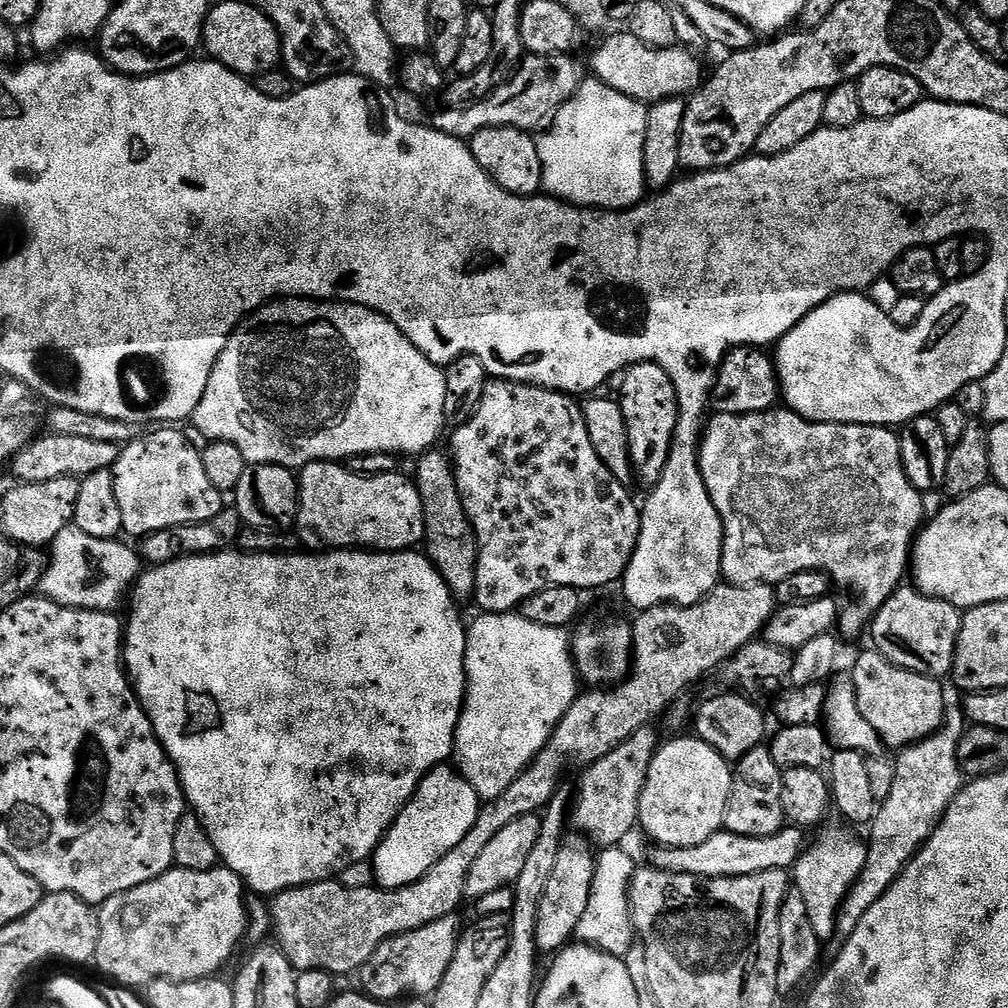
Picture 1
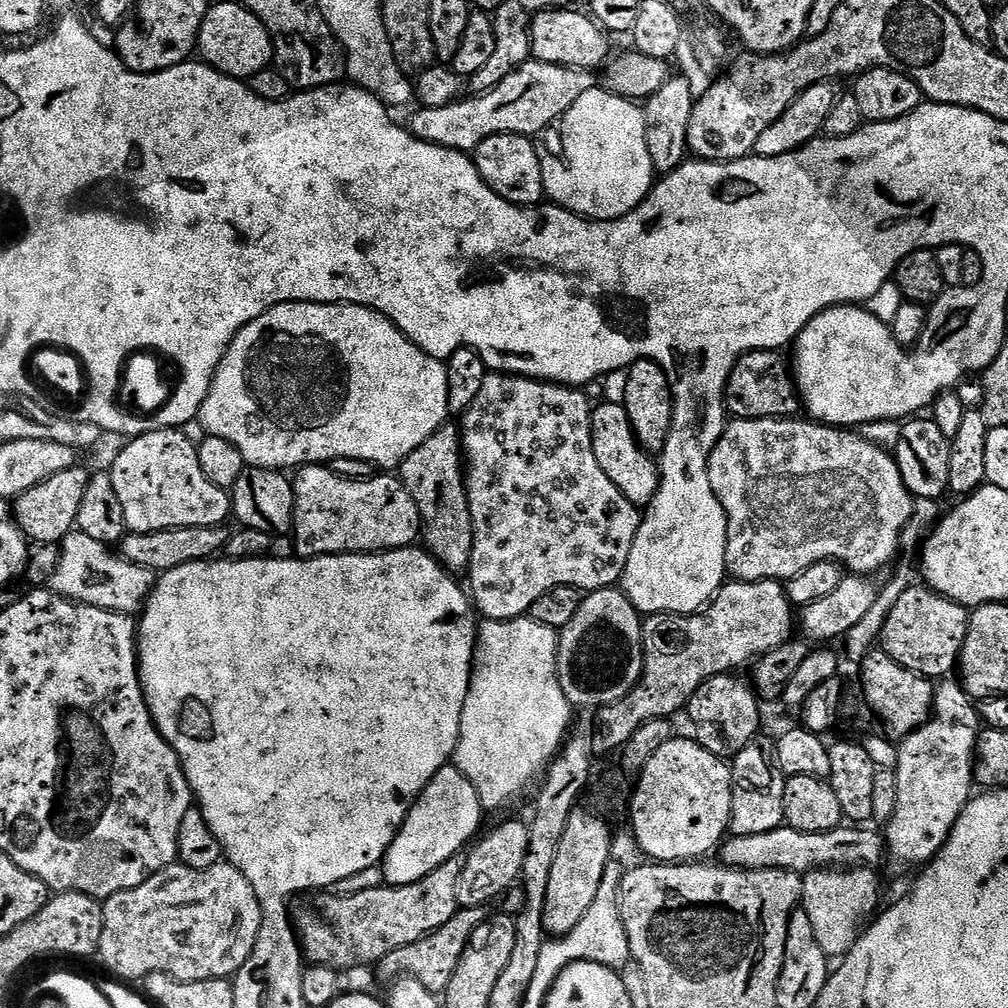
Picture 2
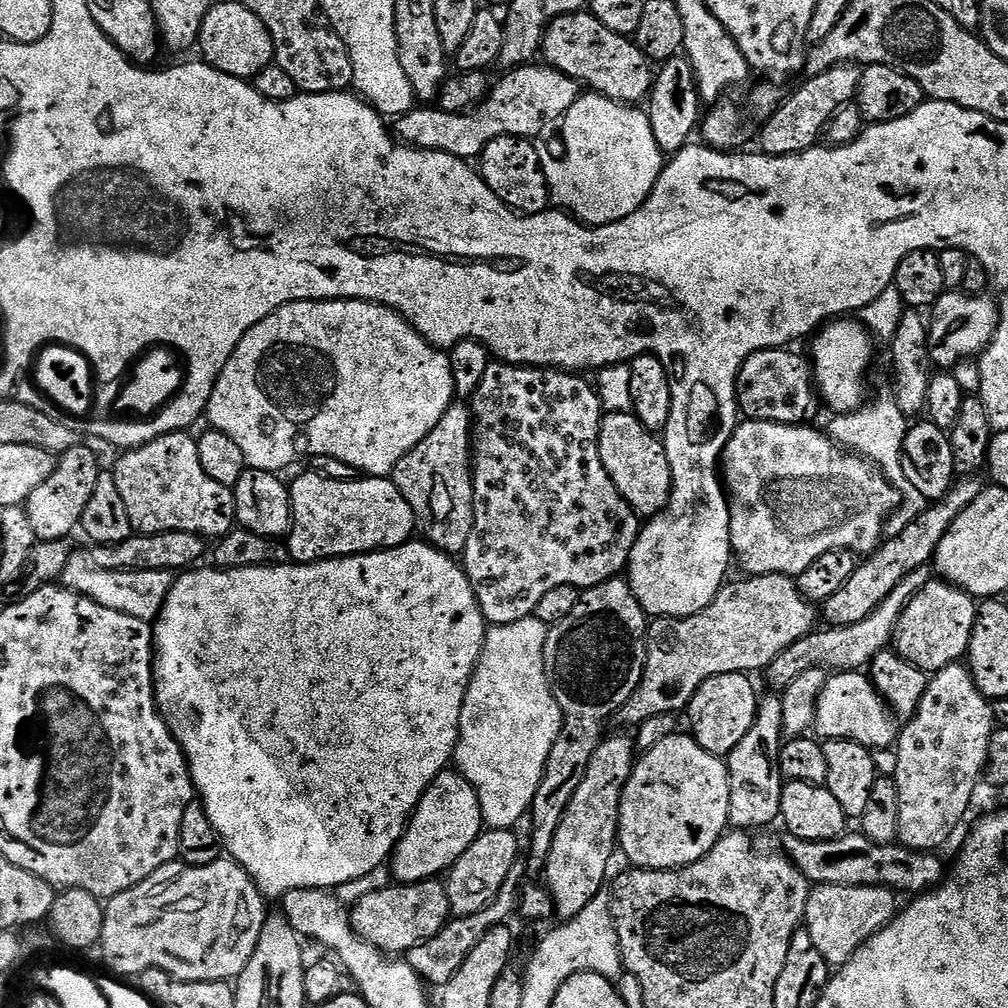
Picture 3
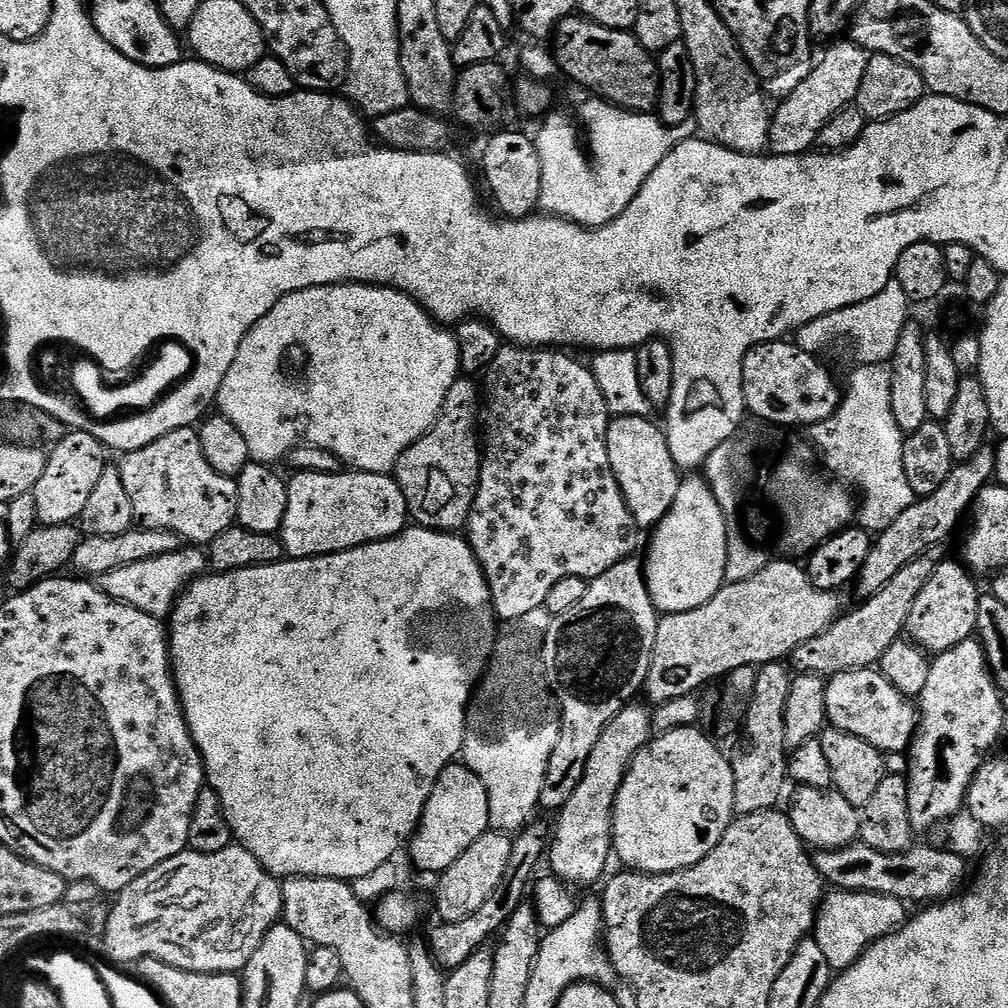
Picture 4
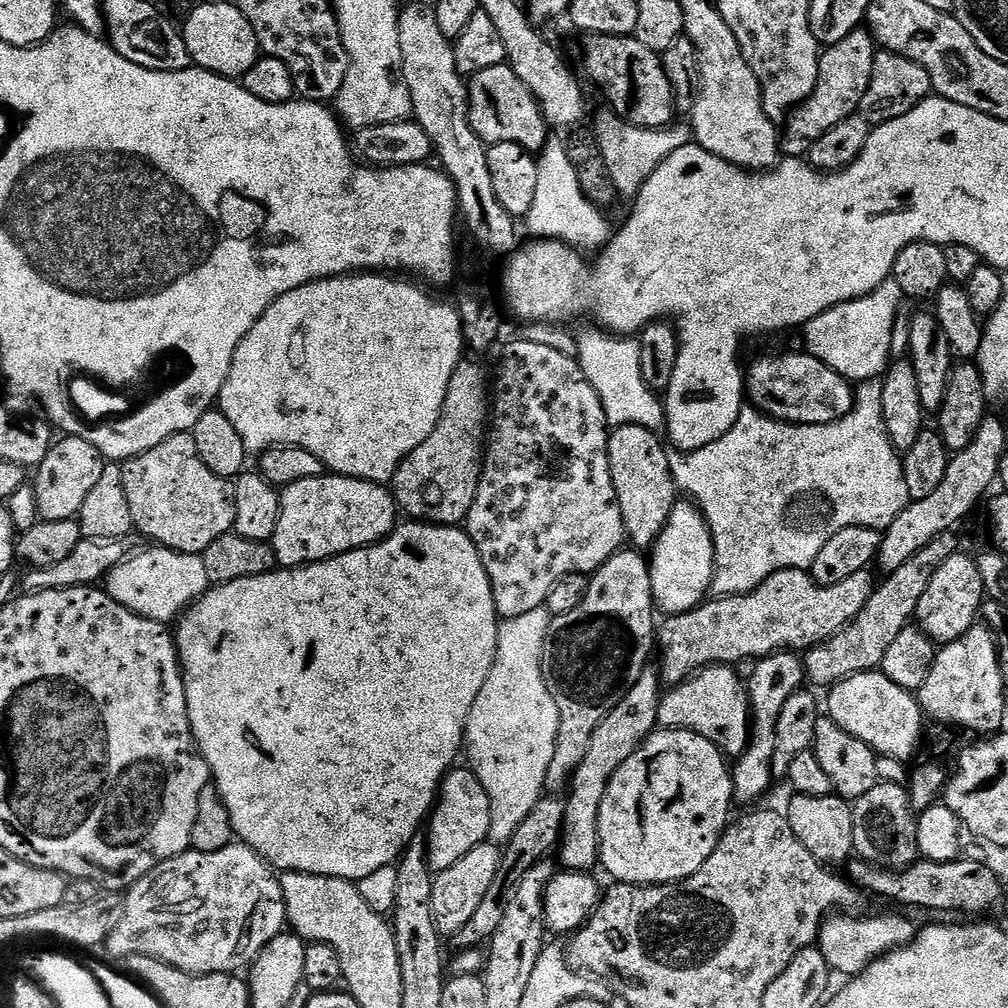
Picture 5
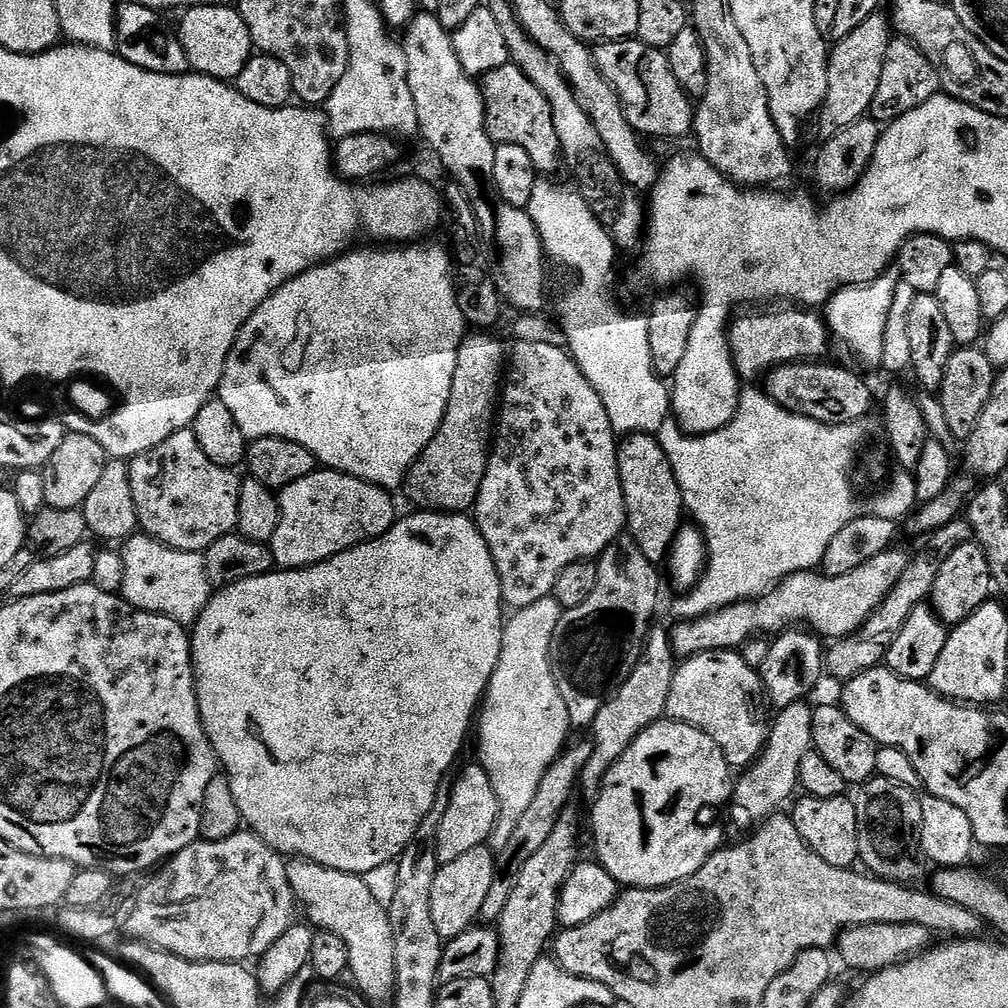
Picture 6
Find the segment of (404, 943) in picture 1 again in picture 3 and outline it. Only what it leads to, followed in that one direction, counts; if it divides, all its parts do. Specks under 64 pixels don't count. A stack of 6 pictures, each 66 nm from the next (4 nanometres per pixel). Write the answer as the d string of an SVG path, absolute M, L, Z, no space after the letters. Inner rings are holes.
M517 862L510 870L510 874L506 874L506 882L502 882L502 890L498 890L496 897L482 910L478 910L478 914L449 919L444 928L438 930L438 934L434 934L434 938L430 938L424 944L414 946L407 952L406 961L409 966L427 985L448 984L450 978L454 978L454 974L458 974L458 970L462 970L462 962L466 962L466 958L470 958L470 950L474 950L474 946L478 946L478 942L482 942L482 938L486 938L486 934L490 930L494 930L500 924L508 924L515 912L517 915L522 904L524 880L526 881L525 865Z

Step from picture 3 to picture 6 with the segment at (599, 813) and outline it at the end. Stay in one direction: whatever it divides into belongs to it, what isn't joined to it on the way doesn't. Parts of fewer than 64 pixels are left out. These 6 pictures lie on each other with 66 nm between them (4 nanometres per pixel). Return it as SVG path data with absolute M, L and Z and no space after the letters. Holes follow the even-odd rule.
M653 627L647 641L644 643L643 652L639 662L630 674L630 678L621 686L619 691L604 704L598 712L590 729L592 741L591 756L580 775L579 789L595 797L611 766L632 745L634 738L650 725L655 724L665 714L666 702L669 700L670 682L676 666L676 656L672 651L671 635L665 628Z

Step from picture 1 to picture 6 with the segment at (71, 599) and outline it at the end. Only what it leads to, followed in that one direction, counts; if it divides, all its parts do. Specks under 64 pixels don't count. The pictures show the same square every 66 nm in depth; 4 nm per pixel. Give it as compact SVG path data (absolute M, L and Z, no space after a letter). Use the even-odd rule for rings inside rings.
M133 534L123 541L122 555L124 577L120 592L123 599L133 608L159 616L172 616L174 622L185 626L196 623L214 595L212 583L206 578L206 562L201 553L174 550L150 536Z

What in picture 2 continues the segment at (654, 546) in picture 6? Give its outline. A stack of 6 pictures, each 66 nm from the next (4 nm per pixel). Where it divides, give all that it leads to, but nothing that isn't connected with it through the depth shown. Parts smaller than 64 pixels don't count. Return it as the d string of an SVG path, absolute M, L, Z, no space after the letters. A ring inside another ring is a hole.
M597 403L592 410L592 441L594 442L594 458L598 458L598 466L622 490L622 494L643 510L654 498L660 485L659 463L638 442L638 438L630 426L630 414L626 414L623 404Z

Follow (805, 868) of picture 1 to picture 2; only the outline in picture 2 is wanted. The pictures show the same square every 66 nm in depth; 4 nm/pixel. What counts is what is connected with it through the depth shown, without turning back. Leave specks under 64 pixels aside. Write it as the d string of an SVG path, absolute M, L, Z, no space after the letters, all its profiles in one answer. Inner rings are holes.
M818 868L803 877L804 889L800 895L802 910L814 926L814 938L818 938L818 946L822 946L822 950L828 957L847 956L853 942L862 931L862 925L877 911L880 884L871 876L872 874L866 868L851 870Z

